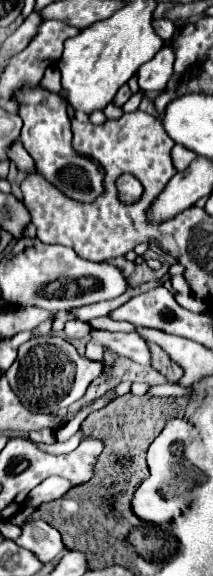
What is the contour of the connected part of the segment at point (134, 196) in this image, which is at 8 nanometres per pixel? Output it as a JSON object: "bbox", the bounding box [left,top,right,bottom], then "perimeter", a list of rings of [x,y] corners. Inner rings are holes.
{"bbox":[116,174,144,205],"perimeter":[[[122,174],[116,180],[116,188],[118,188],[118,194],[120,194],[120,202],[126,205],[138,201],[144,191],[140,181],[132,174]]]}

